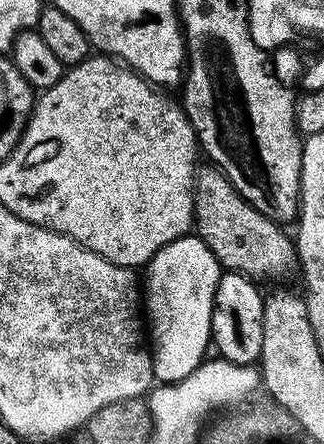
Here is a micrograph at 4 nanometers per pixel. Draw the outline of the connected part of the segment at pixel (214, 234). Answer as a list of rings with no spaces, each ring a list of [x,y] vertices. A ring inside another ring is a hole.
[[[200,167],[195,179],[195,221],[194,233],[213,252],[224,271],[246,274],[256,283],[275,282],[297,266],[295,243],[283,235],[284,227],[271,221],[260,210],[253,208],[233,188],[218,167]]]

